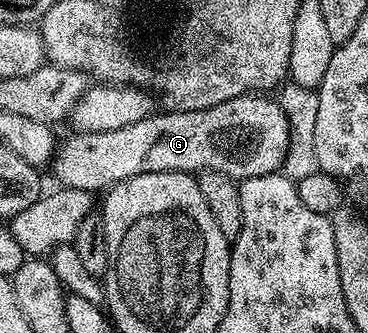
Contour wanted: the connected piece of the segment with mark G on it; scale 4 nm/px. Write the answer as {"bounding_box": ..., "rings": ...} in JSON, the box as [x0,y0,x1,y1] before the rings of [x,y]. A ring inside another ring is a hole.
{"bounding_box":[50,95,288,195],"rings":[[[245,95],[243,97],[235,97],[226,103],[218,103],[212,109],[199,109],[198,111],[186,111],[185,113],[177,113],[175,111],[160,111],[155,115],[149,115],[146,119],[138,119],[138,123],[130,123],[126,127],[118,127],[118,131],[94,131],[93,133],[73,132],[73,137],[68,137],[65,141],[59,142],[58,148],[55,150],[54,160],[51,162],[50,169],[56,172],[56,177],[61,186],[65,189],[81,189],[93,195],[99,194],[101,191],[107,190],[113,185],[117,185],[119,181],[130,179],[134,175],[142,175],[143,173],[191,173],[199,175],[206,171],[222,171],[222,175],[230,175],[237,179],[245,177],[257,177],[258,175],[266,175],[267,173],[277,172],[284,164],[284,156],[287,155],[288,147],[288,123],[287,117],[280,109],[279,100],[272,99],[267,101],[264,95]]]}

